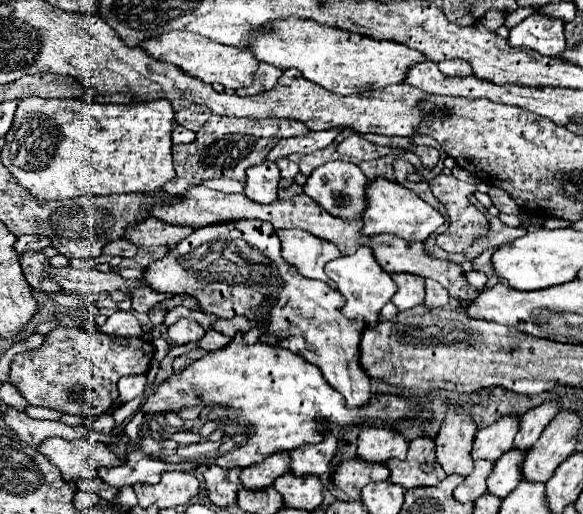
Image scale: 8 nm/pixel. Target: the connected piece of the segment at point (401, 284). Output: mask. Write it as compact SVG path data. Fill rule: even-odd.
M393 274L393 282L397 284L397 294L393 296L393 304L399 310L409 310L423 304L425 298L425 280L411 274Z

